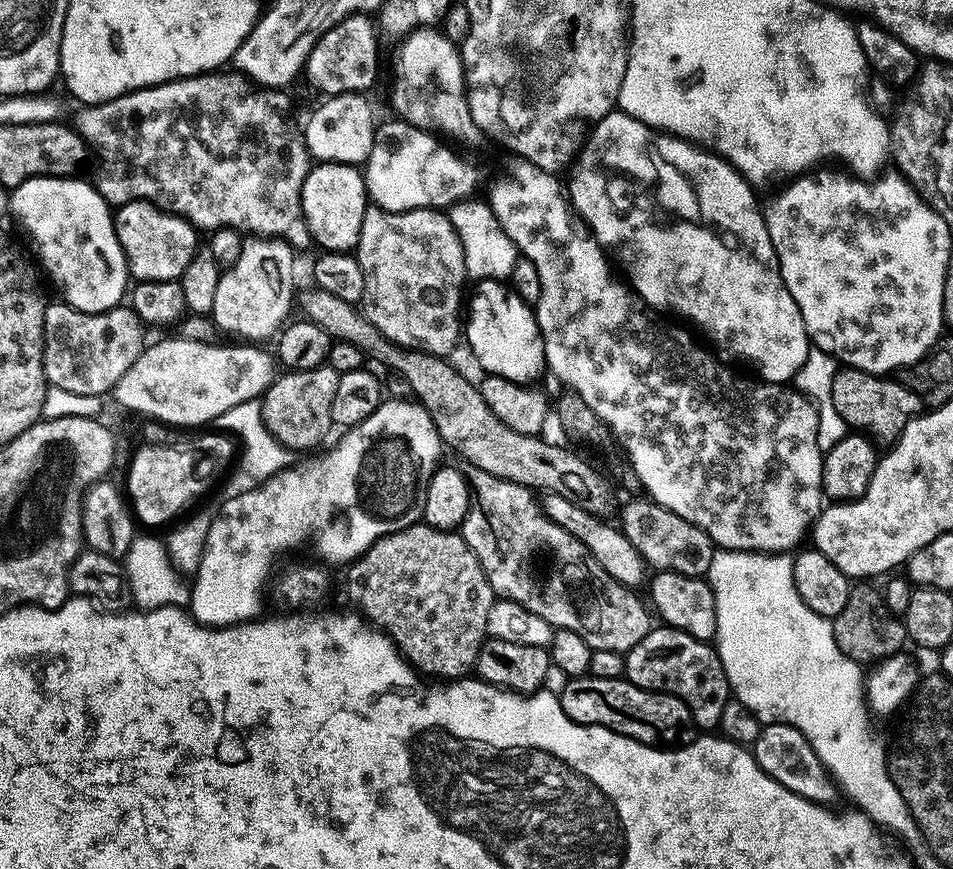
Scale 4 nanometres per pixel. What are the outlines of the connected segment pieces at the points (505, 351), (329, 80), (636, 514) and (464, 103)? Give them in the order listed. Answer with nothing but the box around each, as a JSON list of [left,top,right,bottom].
[[466,280,545,384],[303,14,380,97],[618,498,716,577],[392,26,468,132]]

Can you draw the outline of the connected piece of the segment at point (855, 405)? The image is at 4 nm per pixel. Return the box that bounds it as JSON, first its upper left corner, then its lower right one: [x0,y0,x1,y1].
[832,366,922,442]

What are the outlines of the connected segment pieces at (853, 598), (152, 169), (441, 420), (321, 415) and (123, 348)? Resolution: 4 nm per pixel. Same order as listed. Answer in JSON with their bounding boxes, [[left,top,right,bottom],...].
[[832,583,907,666],[74,70,314,250],[294,286,604,502],[260,364,339,452],[41,302,146,397]]

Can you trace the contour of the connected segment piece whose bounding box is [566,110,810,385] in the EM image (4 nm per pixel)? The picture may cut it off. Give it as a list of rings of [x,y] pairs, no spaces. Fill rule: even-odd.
[[[613,110],[601,118],[589,132],[588,138],[585,140],[579,156],[571,165],[567,176],[566,200],[571,211],[579,219],[581,216],[588,223],[589,229],[587,228],[587,231],[602,249],[613,248],[614,251],[620,252],[620,264],[624,267],[625,274],[623,273],[623,275],[626,277],[627,283],[649,308],[660,314],[677,312],[681,316],[681,318],[679,317],[681,321],[693,320],[712,339],[713,345],[711,344],[711,347],[717,353],[725,352],[725,354],[720,354],[727,357],[729,361],[741,360],[742,363],[749,364],[757,372],[753,373],[763,383],[787,385],[789,382],[795,381],[802,362],[806,362],[806,354],[810,347],[806,322],[802,322],[802,310],[798,310],[798,302],[794,302],[794,298],[790,298],[790,290],[786,290],[786,286],[782,282],[776,251],[770,242],[770,234],[766,230],[762,204],[756,201],[756,196],[752,193],[754,191],[753,185],[745,180],[723,156],[717,156],[715,152],[705,150],[681,137],[665,134],[654,128],[647,128],[642,122],[630,118],[626,113]]]

